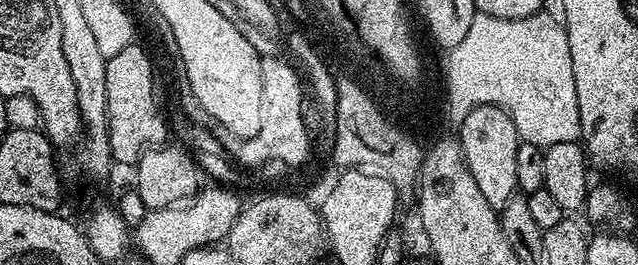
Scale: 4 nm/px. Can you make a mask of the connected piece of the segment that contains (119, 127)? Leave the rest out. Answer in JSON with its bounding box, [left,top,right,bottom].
[106,41,167,165]

